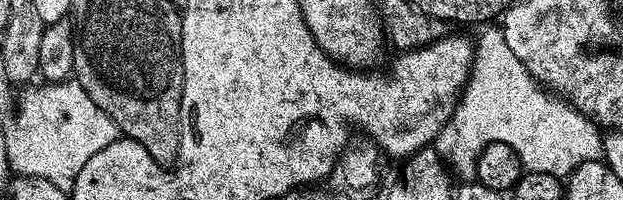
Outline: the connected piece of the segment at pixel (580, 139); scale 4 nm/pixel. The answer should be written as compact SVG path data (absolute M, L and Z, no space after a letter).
M490 24L483 30L486 31L474 42L474 63L470 69L470 79L462 89L462 96L458 99L448 124L444 124L436 139L438 155L447 167L457 177L459 174L459 179L476 179L476 164L480 152L493 142L508 144L508 148L512 148L522 161L523 167L532 174L544 172L565 179L580 164L599 161L602 158L604 134L594 119L586 117L569 102L547 92L535 82L534 77L524 68L524 64L520 64L520 60L512 53L512 48L508 48L508 40L504 40L501 28Z

